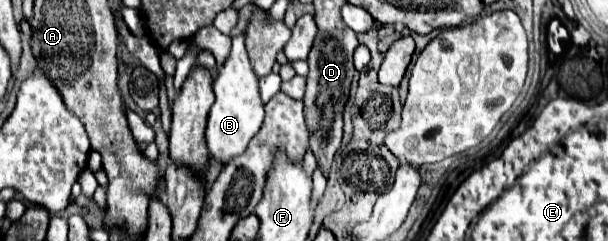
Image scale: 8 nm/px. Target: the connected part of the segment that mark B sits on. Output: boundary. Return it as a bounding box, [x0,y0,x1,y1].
[206,33,264,163]

